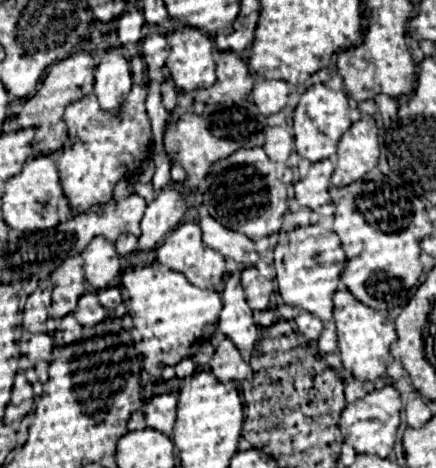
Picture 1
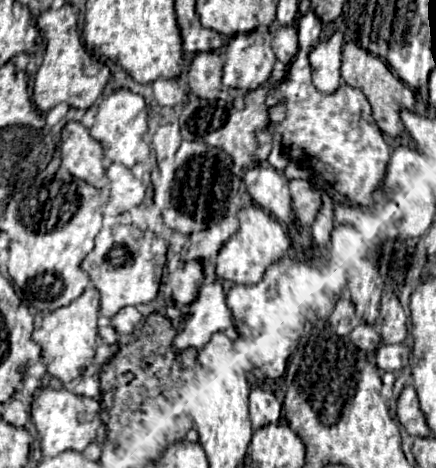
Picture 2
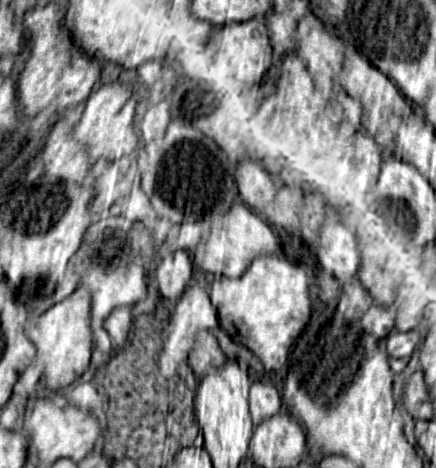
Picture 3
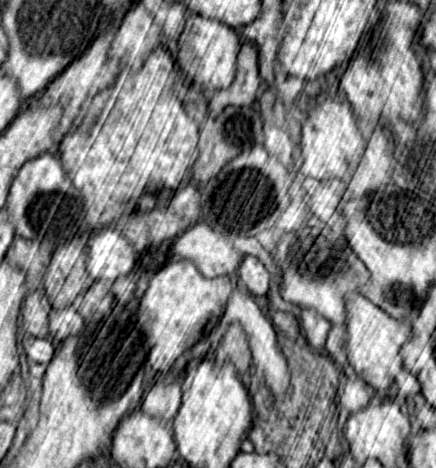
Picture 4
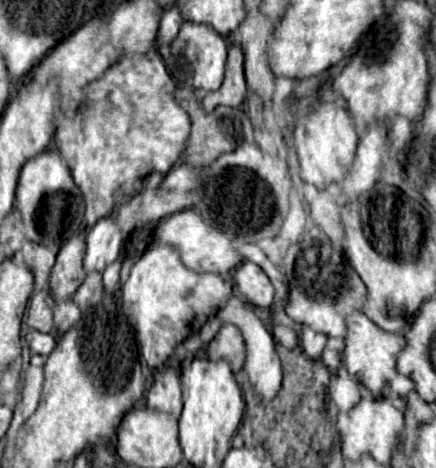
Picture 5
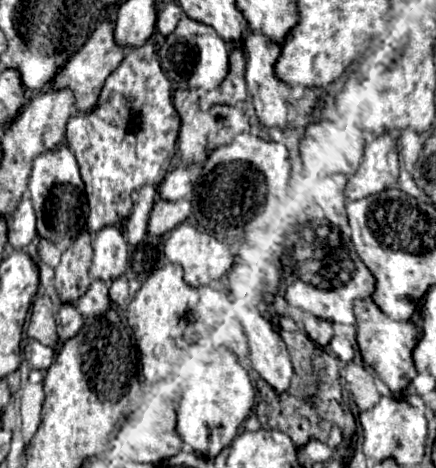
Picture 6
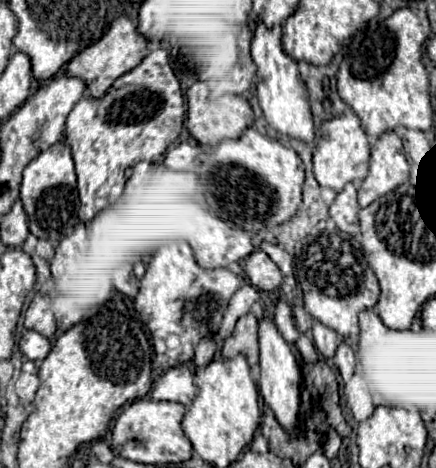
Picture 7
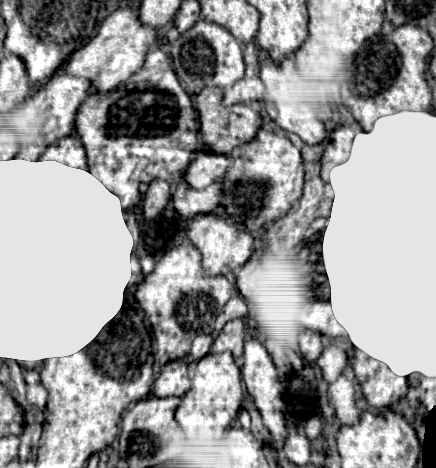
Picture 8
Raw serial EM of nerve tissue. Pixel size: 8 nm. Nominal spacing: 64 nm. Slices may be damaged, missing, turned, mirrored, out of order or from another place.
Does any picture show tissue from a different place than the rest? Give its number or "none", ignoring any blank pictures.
none

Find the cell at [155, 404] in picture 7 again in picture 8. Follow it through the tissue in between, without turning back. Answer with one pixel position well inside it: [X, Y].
[149, 436]

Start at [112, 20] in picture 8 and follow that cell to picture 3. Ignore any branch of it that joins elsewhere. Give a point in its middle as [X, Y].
[377, 96]

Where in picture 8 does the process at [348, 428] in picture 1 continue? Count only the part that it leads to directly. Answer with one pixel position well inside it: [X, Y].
[384, 447]

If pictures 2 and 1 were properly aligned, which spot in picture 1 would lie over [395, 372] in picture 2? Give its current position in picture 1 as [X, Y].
[33, 360]

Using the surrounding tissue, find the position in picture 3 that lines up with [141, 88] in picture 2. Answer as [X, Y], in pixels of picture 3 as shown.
[130, 75]

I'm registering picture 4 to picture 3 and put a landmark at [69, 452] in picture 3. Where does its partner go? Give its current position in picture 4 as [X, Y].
[367, 450]

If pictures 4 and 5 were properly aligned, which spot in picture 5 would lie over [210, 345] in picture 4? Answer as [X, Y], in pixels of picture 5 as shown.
[200, 345]

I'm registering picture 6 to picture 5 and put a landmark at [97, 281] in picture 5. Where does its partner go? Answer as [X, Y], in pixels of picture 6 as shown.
[102, 295]

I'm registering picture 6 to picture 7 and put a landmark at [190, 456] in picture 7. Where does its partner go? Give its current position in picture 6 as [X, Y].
[181, 449]

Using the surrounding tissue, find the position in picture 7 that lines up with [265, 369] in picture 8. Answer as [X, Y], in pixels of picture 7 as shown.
[284, 377]

